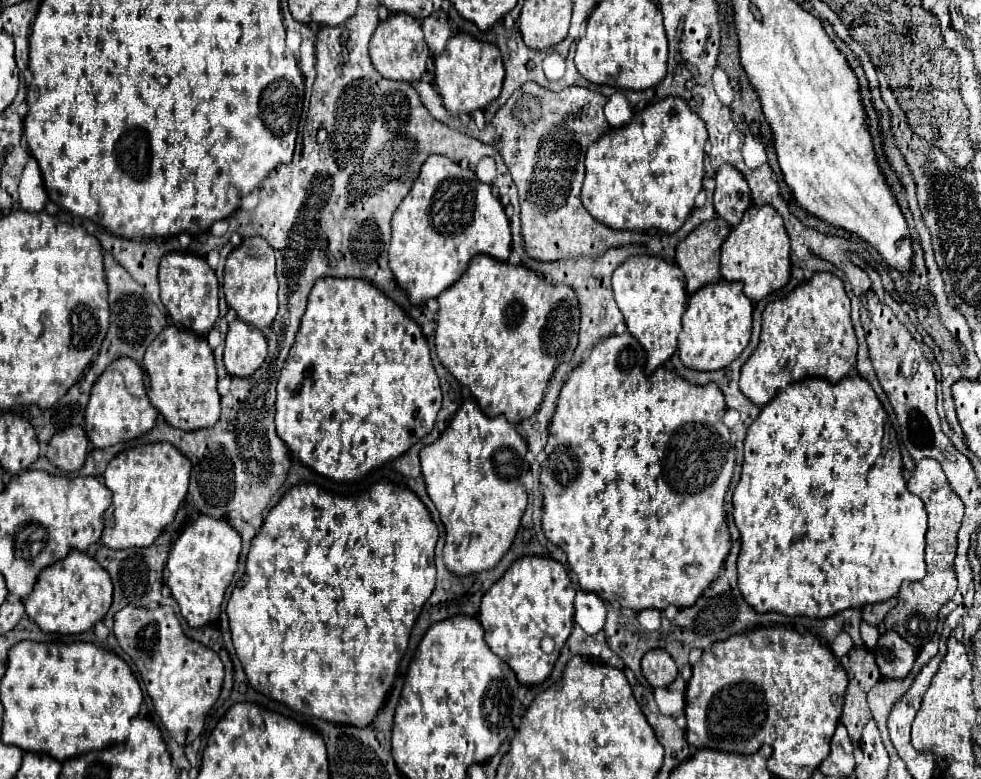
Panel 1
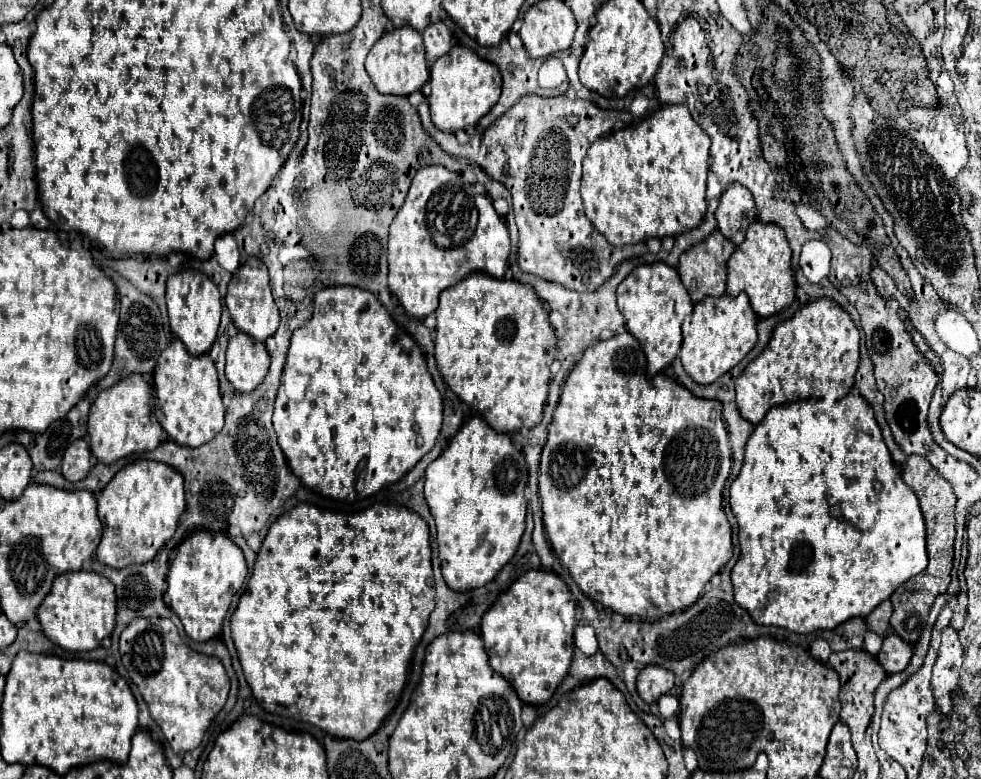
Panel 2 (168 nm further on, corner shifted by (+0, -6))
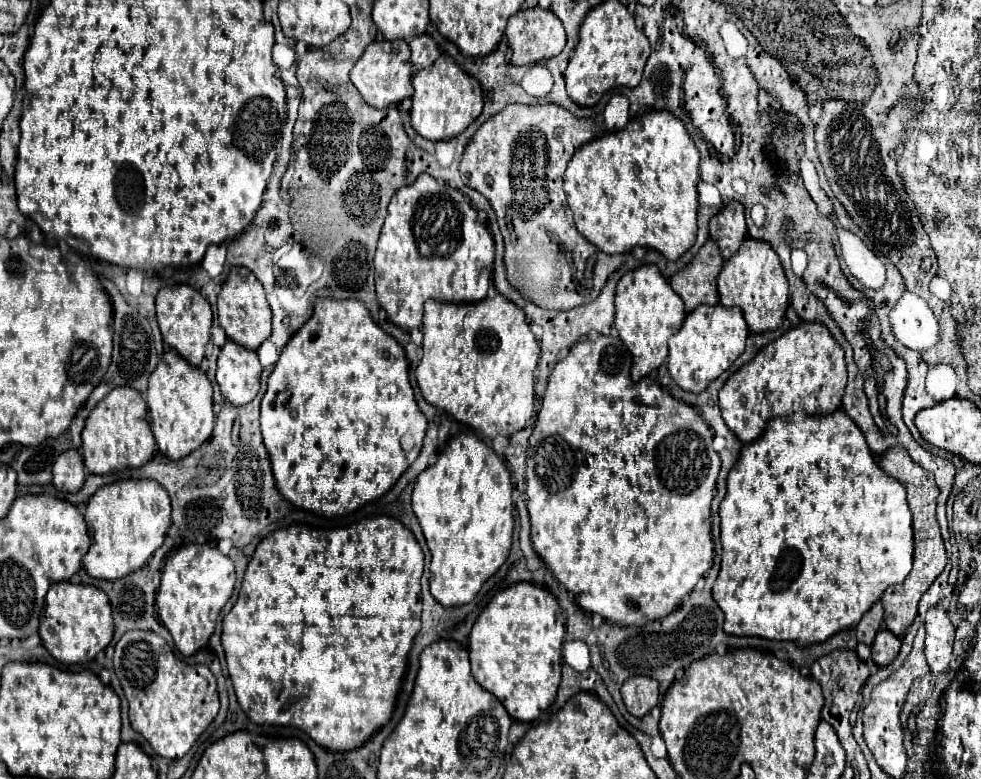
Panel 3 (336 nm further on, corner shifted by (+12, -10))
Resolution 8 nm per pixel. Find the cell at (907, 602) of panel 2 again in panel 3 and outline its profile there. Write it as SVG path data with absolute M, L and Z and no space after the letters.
M891 447L887 449L881 457L879 457L879 465L885 473L889 473L891 477L899 479L907 491L907 503L909 509L913 513L913 533L915 533L915 549L913 549L913 569L907 575L907 579L899 585L891 585L885 589L881 603L885 607L885 623L887 629L891 633L895 633L897 637L903 637L905 629L913 623L915 615L917 615L917 603L921 599L921 595L933 585L933 581L937 579L937 575L945 569L947 565L947 553L943 547L943 539L939 533L939 523L937 523L937 515L935 515L935 507L937 507L937 495L939 489L935 485L935 479L931 479L931 473L923 467L919 467L905 451L905 447Z

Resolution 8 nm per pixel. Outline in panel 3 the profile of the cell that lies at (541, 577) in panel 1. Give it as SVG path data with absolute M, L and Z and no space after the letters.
M515 583L499 591L475 621L469 635L473 677L501 701L511 719L531 723L553 705L561 683L563 633L565 615L557 599L533 583Z

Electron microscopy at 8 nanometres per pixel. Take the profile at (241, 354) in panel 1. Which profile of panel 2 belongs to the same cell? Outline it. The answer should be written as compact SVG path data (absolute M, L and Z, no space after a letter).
M237 333L229 339L225 375L237 391L253 391L263 381L267 369L269 355L261 341L253 339L247 333Z

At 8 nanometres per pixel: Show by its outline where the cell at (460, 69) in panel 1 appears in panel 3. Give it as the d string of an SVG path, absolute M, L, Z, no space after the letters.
M441 55L431 67L417 71L413 77L413 105L411 105L411 125L413 129L429 141L449 141L461 135L481 113L483 93L477 79L467 75L451 57Z

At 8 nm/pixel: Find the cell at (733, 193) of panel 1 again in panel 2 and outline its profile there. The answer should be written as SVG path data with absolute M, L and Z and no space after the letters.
M731 183L719 199L715 219L717 219L717 229L731 243L741 245L745 239L747 227L757 219L757 211L755 211L751 193L743 185Z

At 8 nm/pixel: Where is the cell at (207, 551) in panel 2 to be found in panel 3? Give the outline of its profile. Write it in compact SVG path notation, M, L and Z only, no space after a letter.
M185 545L181 547L177 553L173 553L163 567L163 575L161 575L161 587L157 591L157 613L161 623L167 627L167 631L173 637L173 643L177 647L177 651L185 657L197 653L199 649L207 647L209 637L215 629L217 617L221 613L221 609L225 607L225 603L229 601L231 593L235 587L235 567L233 561L229 557L225 557L223 553L219 553L219 549L211 547L211 545Z

